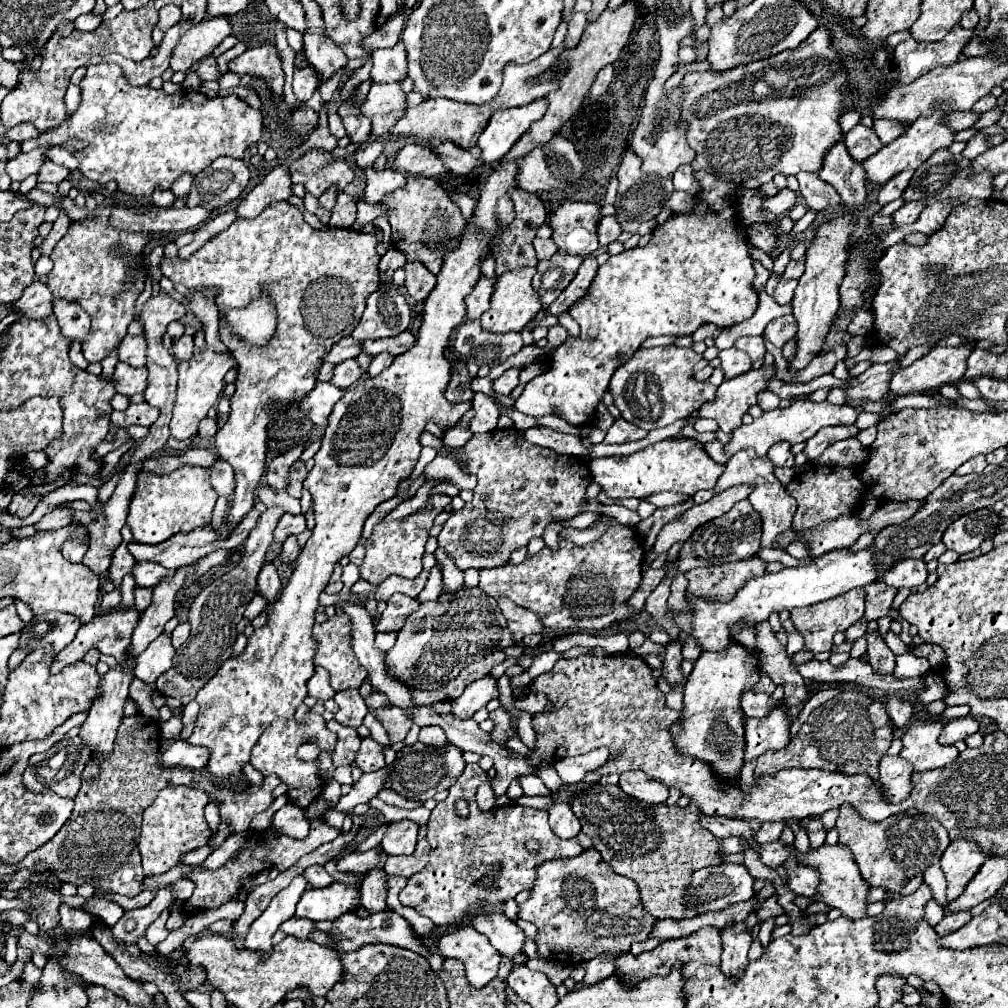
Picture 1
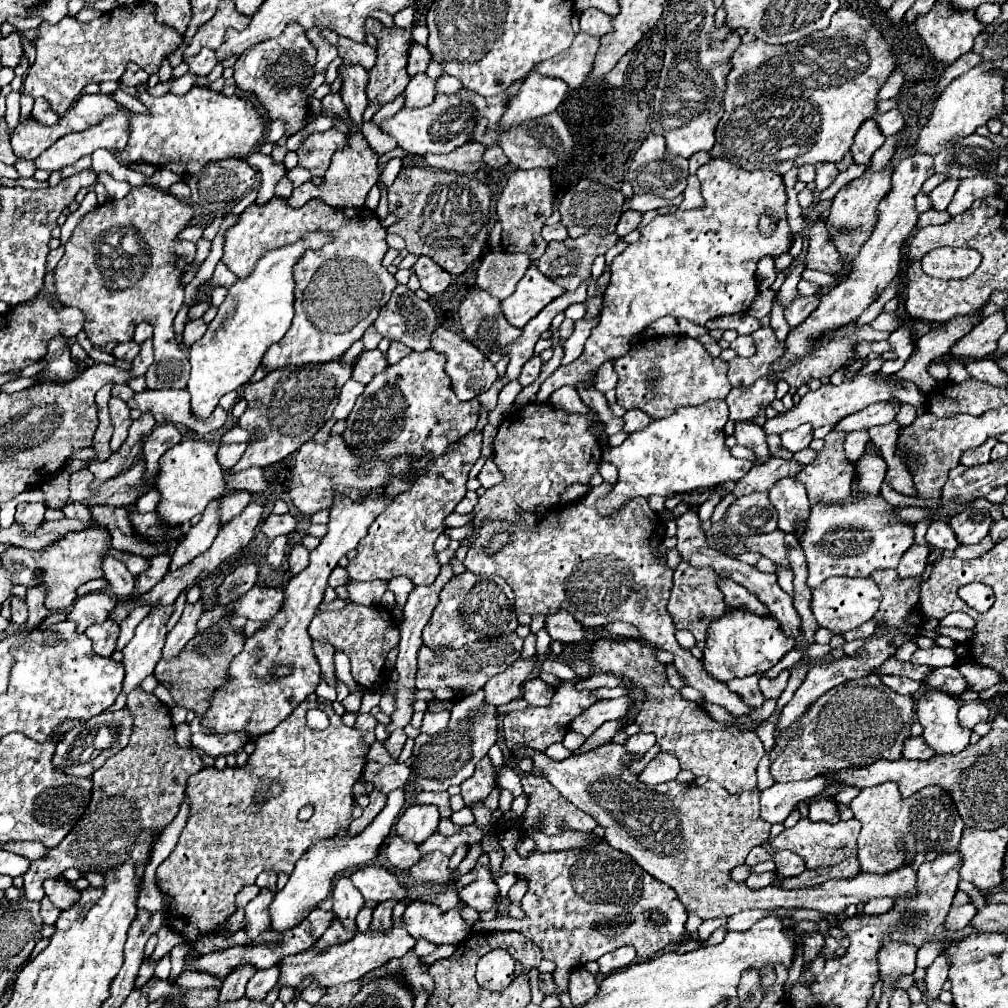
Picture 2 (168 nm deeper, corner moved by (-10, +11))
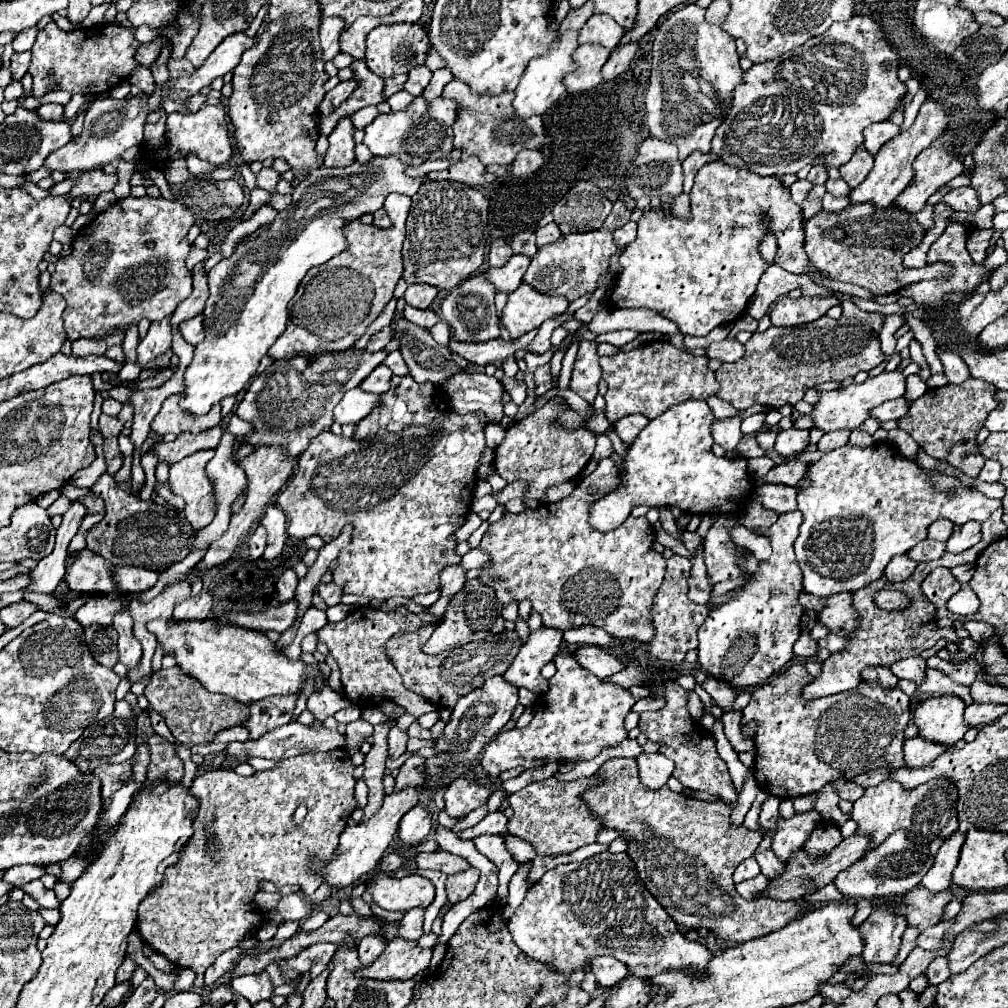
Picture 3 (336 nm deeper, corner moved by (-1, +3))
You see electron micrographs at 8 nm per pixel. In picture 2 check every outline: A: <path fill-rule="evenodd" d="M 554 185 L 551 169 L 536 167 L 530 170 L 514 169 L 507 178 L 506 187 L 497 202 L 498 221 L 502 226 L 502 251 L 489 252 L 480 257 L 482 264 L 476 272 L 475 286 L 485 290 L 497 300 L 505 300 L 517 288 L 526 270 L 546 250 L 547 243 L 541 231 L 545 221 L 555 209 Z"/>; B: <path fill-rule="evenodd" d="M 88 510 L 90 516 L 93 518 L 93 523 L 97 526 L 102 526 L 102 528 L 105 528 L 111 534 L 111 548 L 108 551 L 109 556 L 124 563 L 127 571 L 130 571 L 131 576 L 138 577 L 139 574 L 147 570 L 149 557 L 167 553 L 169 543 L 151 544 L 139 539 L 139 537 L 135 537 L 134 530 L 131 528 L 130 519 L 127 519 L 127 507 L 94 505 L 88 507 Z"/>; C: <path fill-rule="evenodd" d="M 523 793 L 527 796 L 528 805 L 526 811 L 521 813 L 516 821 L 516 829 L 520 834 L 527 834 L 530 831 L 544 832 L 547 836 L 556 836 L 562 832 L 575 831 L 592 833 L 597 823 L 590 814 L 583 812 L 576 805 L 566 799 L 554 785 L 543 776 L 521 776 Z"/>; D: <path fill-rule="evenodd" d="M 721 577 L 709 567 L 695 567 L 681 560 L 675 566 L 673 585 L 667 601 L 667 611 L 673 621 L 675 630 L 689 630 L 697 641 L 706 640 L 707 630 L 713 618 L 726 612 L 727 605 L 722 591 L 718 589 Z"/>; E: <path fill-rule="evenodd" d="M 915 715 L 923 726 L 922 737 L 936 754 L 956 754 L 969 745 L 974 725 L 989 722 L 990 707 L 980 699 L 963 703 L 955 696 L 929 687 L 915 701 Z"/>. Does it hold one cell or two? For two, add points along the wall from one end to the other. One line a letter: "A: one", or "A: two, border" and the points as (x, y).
A: two, border (502, 249), (525, 253), (533, 261)
B: two, border (111, 548), (144, 555), (148, 558)
C: one
D: one
E: two, border (962, 702), (957, 712), (958, 720), (962, 725), (970, 729)

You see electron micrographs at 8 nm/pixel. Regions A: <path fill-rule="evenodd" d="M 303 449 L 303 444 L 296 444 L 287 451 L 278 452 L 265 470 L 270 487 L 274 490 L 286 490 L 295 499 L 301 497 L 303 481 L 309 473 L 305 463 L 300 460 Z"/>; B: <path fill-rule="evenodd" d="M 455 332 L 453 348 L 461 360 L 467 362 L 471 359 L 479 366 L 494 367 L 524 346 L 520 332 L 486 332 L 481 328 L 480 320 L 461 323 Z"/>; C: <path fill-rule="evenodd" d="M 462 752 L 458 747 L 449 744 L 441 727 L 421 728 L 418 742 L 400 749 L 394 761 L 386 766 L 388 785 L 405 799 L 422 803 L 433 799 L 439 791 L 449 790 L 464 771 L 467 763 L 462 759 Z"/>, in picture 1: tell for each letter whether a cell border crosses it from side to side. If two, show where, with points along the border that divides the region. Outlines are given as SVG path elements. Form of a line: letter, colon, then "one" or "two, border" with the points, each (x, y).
A: two, border (299, 459), (288, 468), (285, 489)
B: one
C: two, border (418, 741), (420, 740), (428, 745), (437, 747), (448, 744)

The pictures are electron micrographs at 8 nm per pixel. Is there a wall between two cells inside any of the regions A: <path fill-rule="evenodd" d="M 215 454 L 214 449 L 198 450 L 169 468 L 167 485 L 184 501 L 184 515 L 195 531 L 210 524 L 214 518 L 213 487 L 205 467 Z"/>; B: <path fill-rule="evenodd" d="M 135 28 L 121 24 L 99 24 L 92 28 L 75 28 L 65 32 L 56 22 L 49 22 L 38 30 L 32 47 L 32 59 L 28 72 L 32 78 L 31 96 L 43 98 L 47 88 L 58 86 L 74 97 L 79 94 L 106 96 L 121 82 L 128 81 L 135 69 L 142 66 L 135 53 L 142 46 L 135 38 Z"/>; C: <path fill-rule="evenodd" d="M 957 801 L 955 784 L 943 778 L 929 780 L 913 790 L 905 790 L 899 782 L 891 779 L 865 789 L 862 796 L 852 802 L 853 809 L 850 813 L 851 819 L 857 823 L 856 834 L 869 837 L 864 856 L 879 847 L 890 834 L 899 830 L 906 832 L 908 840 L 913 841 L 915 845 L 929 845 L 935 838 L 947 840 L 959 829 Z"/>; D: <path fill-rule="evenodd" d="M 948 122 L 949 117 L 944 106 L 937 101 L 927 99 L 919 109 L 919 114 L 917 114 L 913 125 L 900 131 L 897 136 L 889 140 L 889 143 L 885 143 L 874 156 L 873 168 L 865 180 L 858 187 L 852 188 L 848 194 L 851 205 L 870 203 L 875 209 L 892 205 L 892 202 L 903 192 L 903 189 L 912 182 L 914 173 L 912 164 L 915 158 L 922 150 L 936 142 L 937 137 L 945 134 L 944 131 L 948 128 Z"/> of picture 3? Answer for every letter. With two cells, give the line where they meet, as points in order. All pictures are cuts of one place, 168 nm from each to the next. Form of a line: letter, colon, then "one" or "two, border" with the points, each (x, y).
A: one
B: one
C: one
D: one

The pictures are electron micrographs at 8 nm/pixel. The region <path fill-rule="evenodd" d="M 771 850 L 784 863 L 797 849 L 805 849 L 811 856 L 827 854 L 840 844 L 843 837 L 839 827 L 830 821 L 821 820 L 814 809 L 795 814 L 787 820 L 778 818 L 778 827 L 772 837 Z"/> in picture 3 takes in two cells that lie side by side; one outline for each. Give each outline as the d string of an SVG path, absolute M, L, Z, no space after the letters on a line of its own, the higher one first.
M814 809L802 814L795 814L787 820L779 817L778 827L772 837L771 846L775 856L784 863L789 861L789 857L793 852L805 846L806 840L809 840L811 832L817 827L820 820L819 813Z
M820 820L802 849L805 849L811 856L822 856L832 851L842 840L844 838L841 837L839 827L830 821Z

